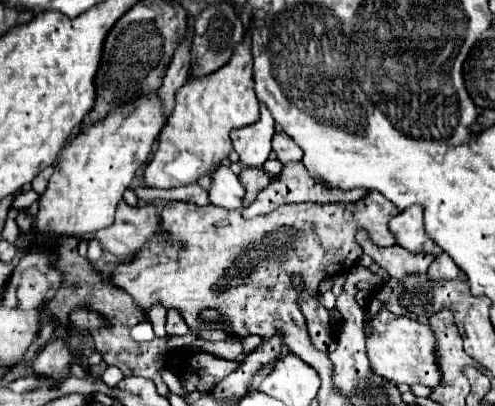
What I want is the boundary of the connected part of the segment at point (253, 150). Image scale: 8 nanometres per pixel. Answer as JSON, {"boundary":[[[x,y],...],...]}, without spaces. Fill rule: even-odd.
{"boundary":[[[261,104],[261,118],[255,124],[233,128],[231,142],[233,150],[239,154],[239,164],[261,168],[271,152],[271,138],[275,134],[275,122],[265,104]]]}

